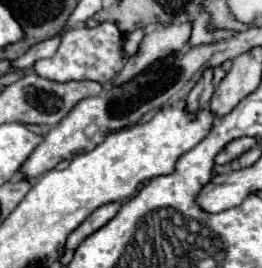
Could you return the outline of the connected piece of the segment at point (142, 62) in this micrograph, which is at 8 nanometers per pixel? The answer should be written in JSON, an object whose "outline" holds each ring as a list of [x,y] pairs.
{"outline":[[[190,24],[182,26],[168,26],[168,28],[158,28],[142,40],[138,52],[128,58],[126,66],[116,74],[114,84],[126,82],[126,78],[134,78],[134,74],[140,74],[150,66],[150,62],[158,62],[158,58],[166,58],[166,54],[172,54],[174,50],[180,50],[190,36]]]}

